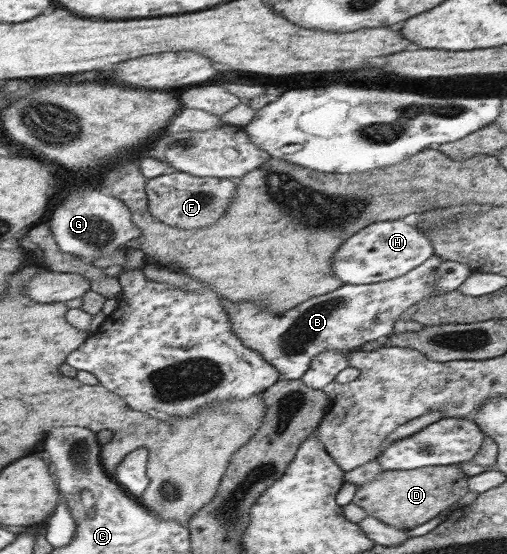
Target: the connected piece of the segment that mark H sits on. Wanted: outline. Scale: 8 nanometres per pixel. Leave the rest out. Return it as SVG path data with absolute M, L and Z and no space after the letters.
M411 220L379 221L359 230L346 243L343 243L342 247L339 247L339 251L334 257L334 273L335 277L339 277L345 284L374 284L380 281L394 280L396 277L414 271L433 255L434 245L431 244L431 240L417 227L414 227Z

